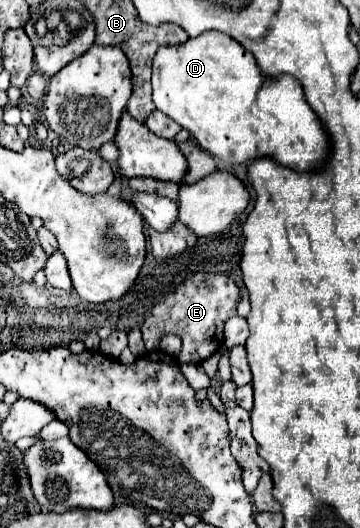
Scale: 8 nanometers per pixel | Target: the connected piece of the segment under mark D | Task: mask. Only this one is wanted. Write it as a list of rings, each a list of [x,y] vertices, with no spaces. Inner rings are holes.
[[[210,30],[182,44],[160,46],[152,62],[152,88],[152,100],[156,108],[180,124],[184,130],[188,130],[198,140],[202,150],[226,162],[248,164],[260,154],[270,156],[282,166],[290,166],[292,170],[306,172],[322,166],[322,162],[328,158],[326,132],[304,100],[300,82],[296,82],[292,76],[280,76],[276,80],[266,78],[256,66],[254,56],[242,48],[240,42],[218,30]]]

